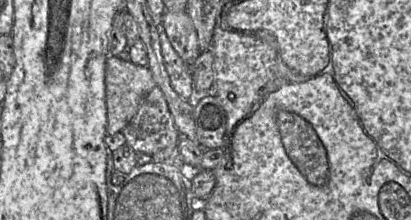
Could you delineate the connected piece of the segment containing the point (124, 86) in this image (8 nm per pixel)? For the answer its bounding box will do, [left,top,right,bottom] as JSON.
[105,55,156,134]

